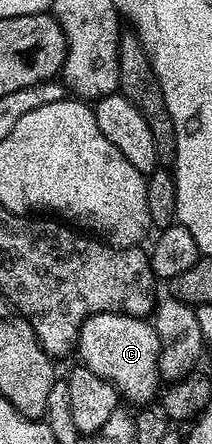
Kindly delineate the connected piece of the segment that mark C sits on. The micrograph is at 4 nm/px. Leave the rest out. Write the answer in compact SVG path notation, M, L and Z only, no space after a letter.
M96 313L91 315L86 321L81 325L81 330L77 332L77 344L75 346L75 353L81 356L80 364L86 369L95 371L95 375L99 375L103 379L107 379L114 387L117 388L118 394L122 398L130 397L133 401L145 401L141 403L149 403L149 401L158 396L159 386L162 384L161 372L159 371L159 351L161 350L161 344L157 338L157 332L153 329L152 324L148 320L142 319L140 317L129 317L126 313Z

